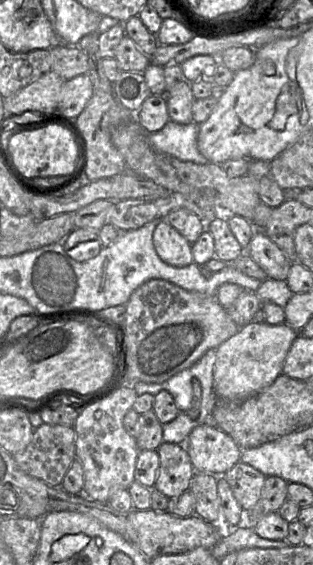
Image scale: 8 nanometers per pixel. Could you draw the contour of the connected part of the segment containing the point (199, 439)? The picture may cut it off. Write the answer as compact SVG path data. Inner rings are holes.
M209 423L191 431L185 449L196 472L218 477L239 463L242 454L242 449L228 434Z

